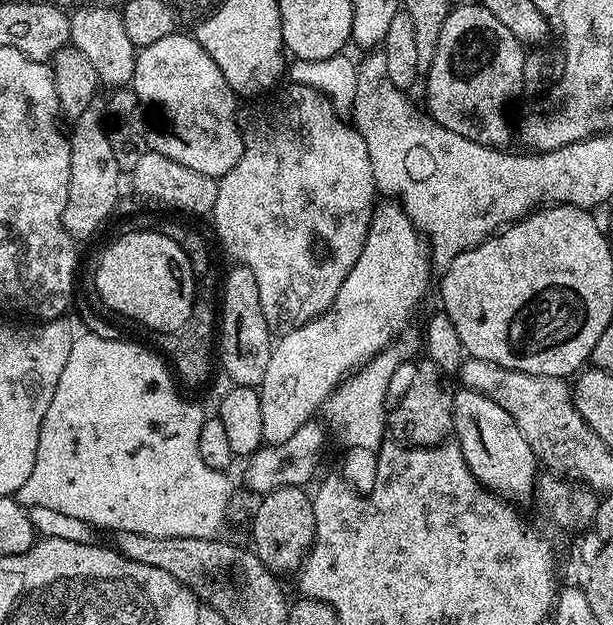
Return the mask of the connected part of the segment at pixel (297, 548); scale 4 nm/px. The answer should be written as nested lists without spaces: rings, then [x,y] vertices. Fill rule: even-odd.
[[[283,486],[259,499],[256,511],[252,514],[251,549],[277,576],[291,575],[300,569],[314,538],[314,508],[312,494],[303,486]]]

